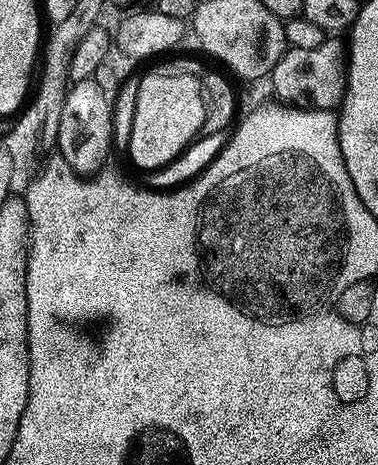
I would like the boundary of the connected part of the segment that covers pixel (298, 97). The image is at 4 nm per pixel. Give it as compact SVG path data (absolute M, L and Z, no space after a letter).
M325 39L320 46L309 50L285 48L270 74L272 89L279 100L289 107L335 110L344 100L346 80L346 49L336 39Z

